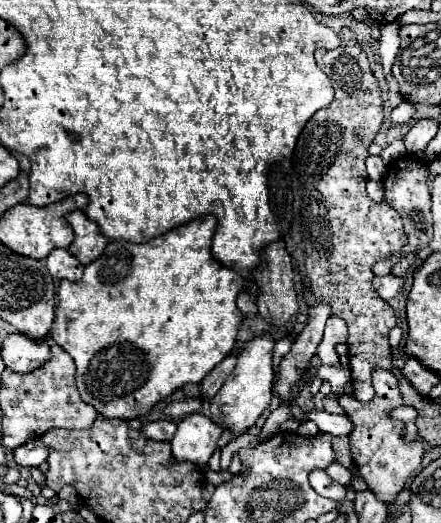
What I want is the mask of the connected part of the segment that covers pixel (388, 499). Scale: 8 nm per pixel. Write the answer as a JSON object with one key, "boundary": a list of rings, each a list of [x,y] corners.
{"boundary":[[[375,367],[373,387],[375,387],[375,397],[369,403],[361,403],[353,395],[339,395],[337,401],[353,423],[349,443],[351,443],[351,455],[353,455],[355,467],[359,469],[361,477],[367,481],[369,489],[375,491],[375,495],[381,501],[391,505],[395,495],[403,489],[407,477],[411,477],[415,473],[415,469],[421,465],[423,441],[405,441],[405,437],[403,437],[405,423],[391,417],[391,411],[403,405],[397,377],[387,369]]]}

